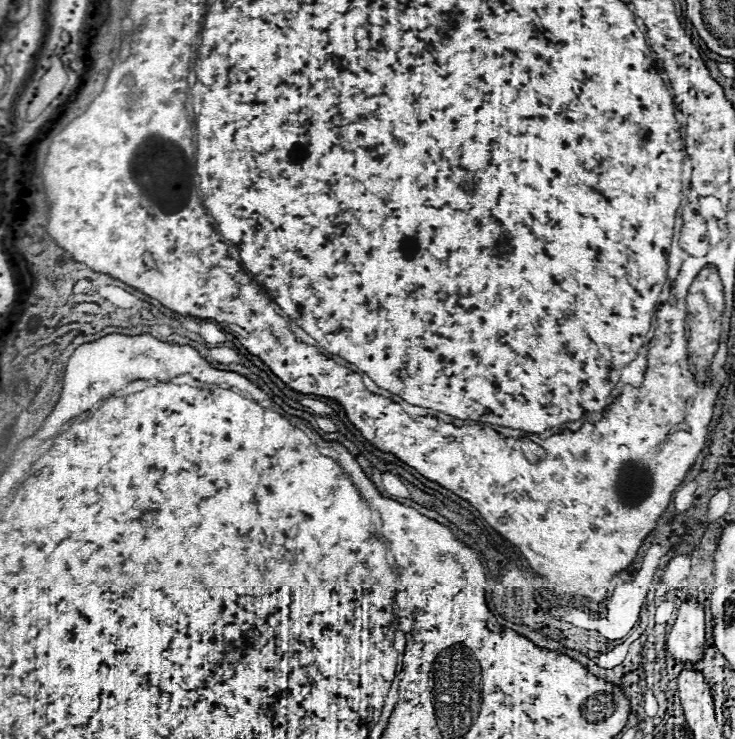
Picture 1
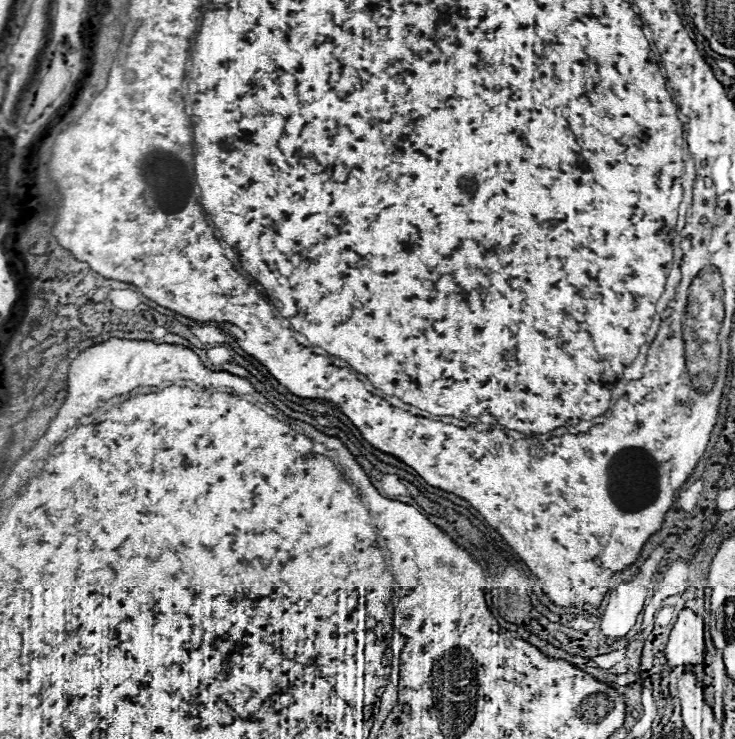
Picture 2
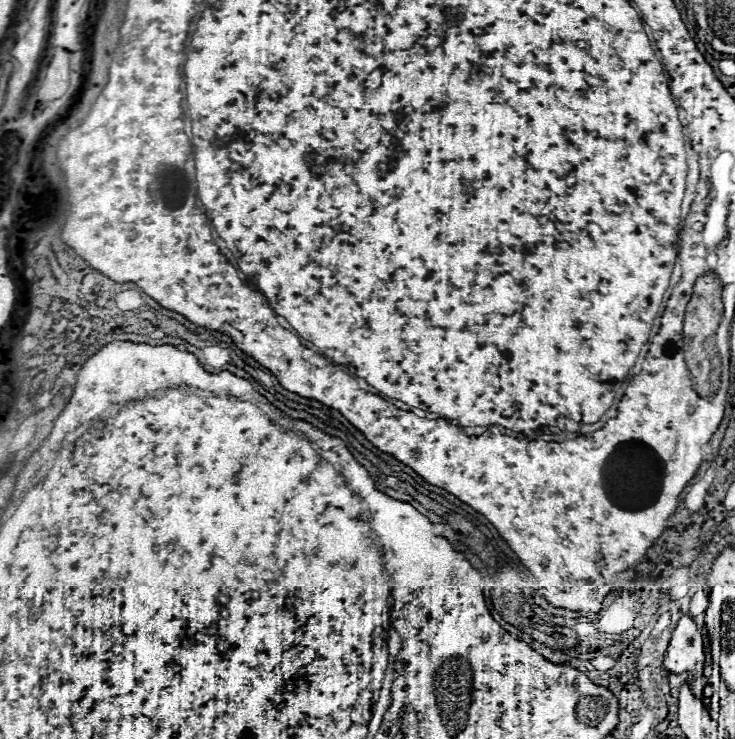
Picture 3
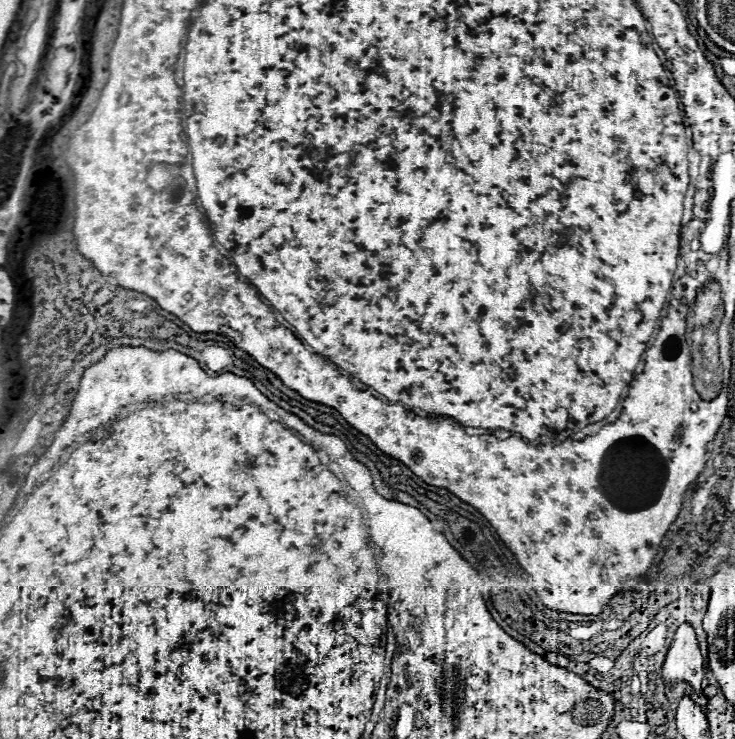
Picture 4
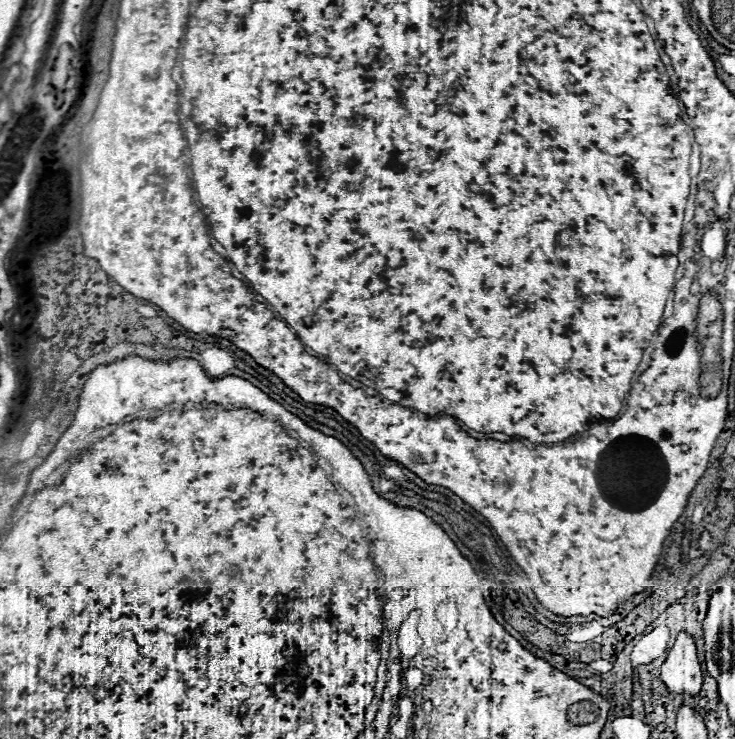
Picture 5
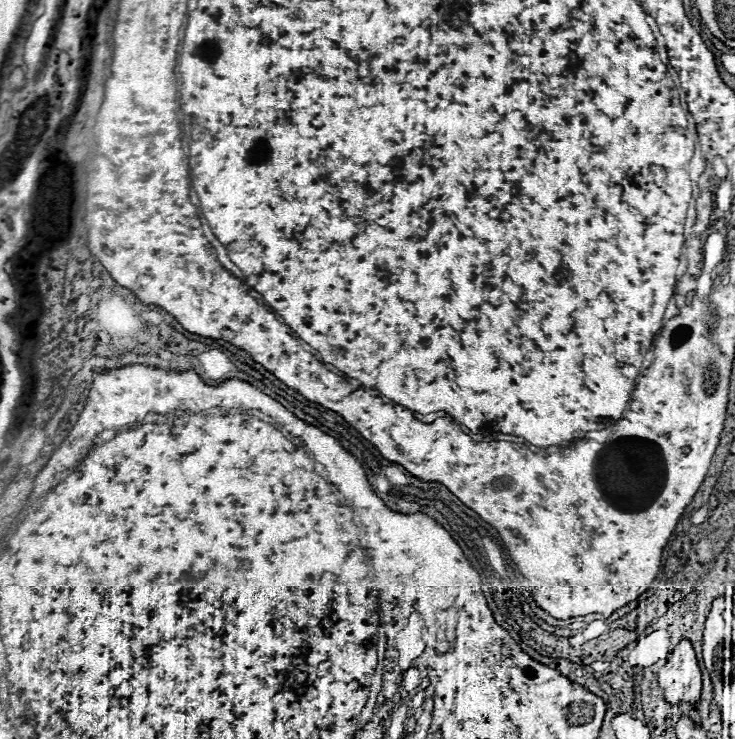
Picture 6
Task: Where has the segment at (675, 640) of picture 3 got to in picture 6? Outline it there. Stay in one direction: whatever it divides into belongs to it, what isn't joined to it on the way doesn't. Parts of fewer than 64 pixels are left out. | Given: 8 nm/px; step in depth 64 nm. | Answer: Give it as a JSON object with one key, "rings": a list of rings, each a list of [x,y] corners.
{"rings":[[[680,640],[668,662],[660,668],[658,684],[670,704],[694,706],[700,700],[702,674],[694,648],[688,640]]]}

